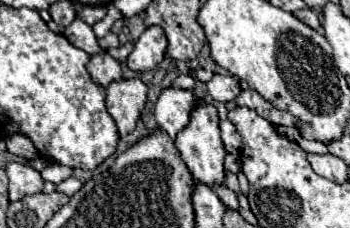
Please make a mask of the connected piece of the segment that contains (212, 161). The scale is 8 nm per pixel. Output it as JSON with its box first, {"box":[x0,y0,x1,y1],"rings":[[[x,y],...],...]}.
{"box":[176,101,226,185],"rings":[[[200,101],[194,105],[194,109],[190,113],[190,123],[176,137],[176,149],[180,151],[182,161],[190,169],[192,177],[196,177],[198,181],[202,181],[206,185],[214,185],[214,183],[224,181],[224,155],[226,155],[226,151],[224,151],[224,145],[220,139],[218,121],[220,121],[218,109],[212,103]]]}

